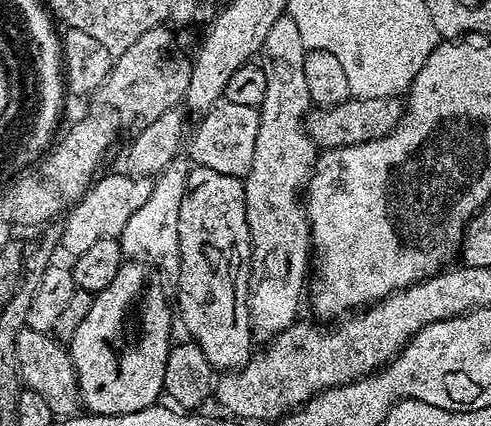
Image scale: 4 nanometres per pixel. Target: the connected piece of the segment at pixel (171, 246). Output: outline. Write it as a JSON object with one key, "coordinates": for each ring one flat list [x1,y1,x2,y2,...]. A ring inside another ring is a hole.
{"coordinates":[[176,158,162,172,153,177,154,189,152,194,148,194,148,202,144,202,144,206,140,206,140,210,136,210,132,218,128,218,128,226,124,226,120,237,121,243,129,251,131,248,134,251,131,253,135,257,149,258,153,267,163,277,177,277,180,270,180,234,178,233,180,202,187,194,186,180,190,176,191,167,189,159]]}

